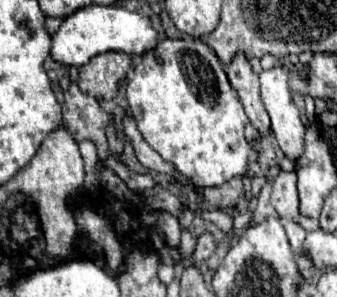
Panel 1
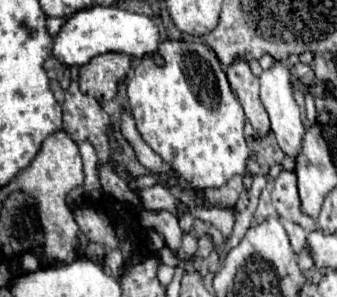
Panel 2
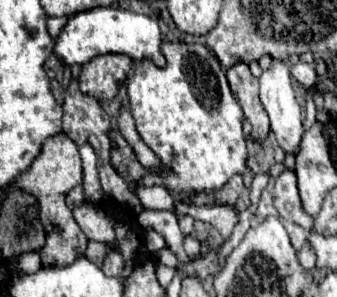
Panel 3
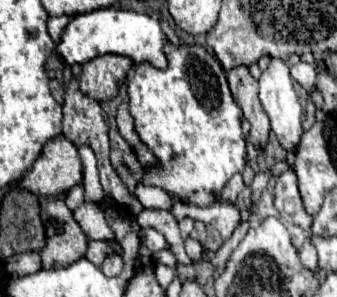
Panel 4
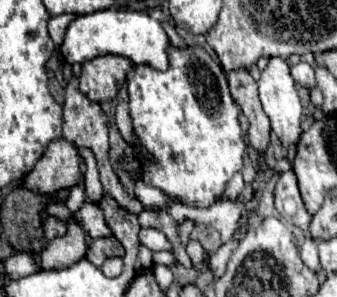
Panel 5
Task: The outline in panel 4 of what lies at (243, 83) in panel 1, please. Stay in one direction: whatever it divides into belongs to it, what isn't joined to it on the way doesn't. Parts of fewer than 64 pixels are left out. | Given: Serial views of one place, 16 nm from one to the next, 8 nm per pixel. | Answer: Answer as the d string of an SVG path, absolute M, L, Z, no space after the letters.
M234 68L226 76L228 76L228 84L230 84L230 92L232 92L234 100L240 104L244 116L248 118L248 122L252 126L248 140L256 148L262 150L268 142L270 120L258 100L258 82L250 76L248 68Z

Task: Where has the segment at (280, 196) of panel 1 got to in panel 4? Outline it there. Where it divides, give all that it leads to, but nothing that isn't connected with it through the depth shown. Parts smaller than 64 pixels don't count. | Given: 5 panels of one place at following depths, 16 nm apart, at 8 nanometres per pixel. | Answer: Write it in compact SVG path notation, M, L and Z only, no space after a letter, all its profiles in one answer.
M292 170L282 172L276 180L276 188L274 188L274 206L280 212L280 216L304 230L310 228L312 224L312 216L306 212L300 192L298 192L298 184L296 184L296 174Z

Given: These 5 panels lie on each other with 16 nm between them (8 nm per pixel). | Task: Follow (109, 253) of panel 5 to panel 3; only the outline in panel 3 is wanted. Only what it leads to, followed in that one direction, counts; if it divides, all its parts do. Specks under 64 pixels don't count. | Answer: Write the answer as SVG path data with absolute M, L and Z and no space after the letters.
M90 242L88 250L86 250L86 258L92 260L96 266L102 266L102 260L106 258L106 254L110 252L110 248L104 242Z

